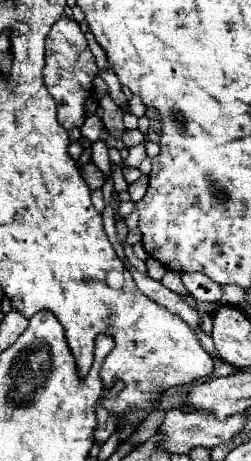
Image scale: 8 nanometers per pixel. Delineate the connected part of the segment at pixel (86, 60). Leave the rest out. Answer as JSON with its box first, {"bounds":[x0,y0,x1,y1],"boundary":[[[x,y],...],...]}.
{"bounds":[43,17,97,131],"boundary":[[[61,17],[51,27],[45,39],[45,67],[43,67],[43,81],[47,91],[53,95],[57,103],[57,119],[61,127],[67,131],[73,127],[81,127],[85,121],[85,103],[91,97],[93,79],[97,75],[95,57],[87,45],[85,35],[79,29],[79,23],[71,17]]]}

